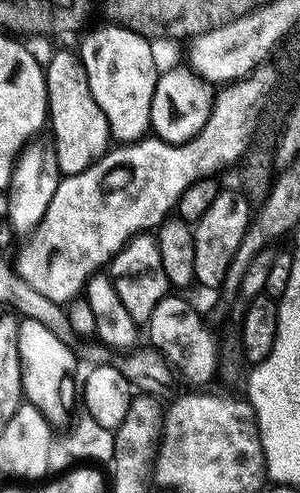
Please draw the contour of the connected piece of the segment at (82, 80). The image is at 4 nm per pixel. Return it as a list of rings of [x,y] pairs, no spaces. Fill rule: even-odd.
[[[74,51],[53,53],[51,61],[46,61],[45,71],[49,132],[51,128],[51,136],[55,139],[53,164],[63,176],[72,176],[93,166],[109,151],[112,143],[109,122],[105,114],[101,114],[101,106],[93,102],[85,66]]]

